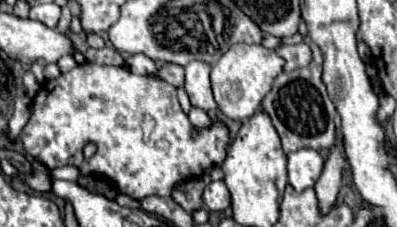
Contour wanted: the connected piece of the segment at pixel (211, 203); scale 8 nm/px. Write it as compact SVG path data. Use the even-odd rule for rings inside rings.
M212 181L204 189L204 205L208 211L224 211L230 207L230 191L224 181Z

